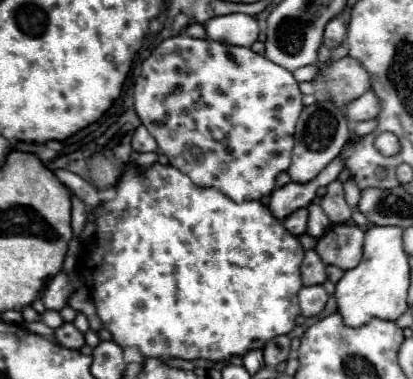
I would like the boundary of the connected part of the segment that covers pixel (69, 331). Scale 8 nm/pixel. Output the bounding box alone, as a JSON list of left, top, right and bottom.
[55,323,85,349]

